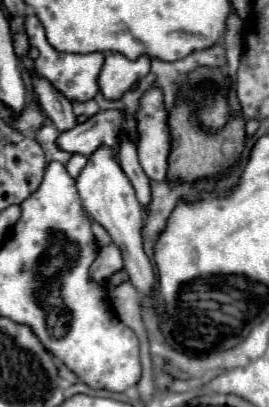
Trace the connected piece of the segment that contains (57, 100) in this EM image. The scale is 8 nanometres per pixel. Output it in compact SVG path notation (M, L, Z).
M32 76L34 80L34 90L40 98L40 106L42 110L46 112L46 116L56 124L58 132L66 132L70 128L76 126L76 116L72 112L72 104L60 94L56 92L46 80L38 78L38 76Z

